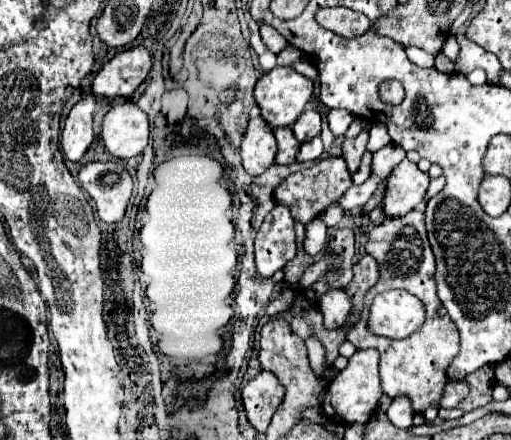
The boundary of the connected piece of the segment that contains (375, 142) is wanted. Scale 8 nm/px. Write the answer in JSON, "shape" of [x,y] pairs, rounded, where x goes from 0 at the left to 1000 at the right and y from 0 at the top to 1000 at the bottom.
{"shape":[[[732,282],[728,295],[724,295],[724,318],[720,318],[716,341],[720,345],[736,345],[736,341],[759,332],[759,327],[763,327],[763,309],[759,309],[755,286],[751,282]]]}

